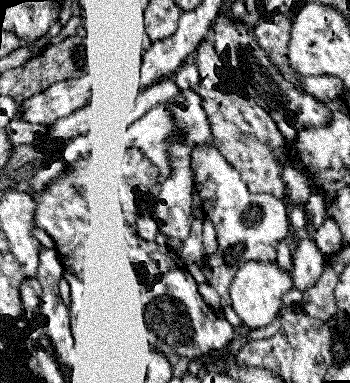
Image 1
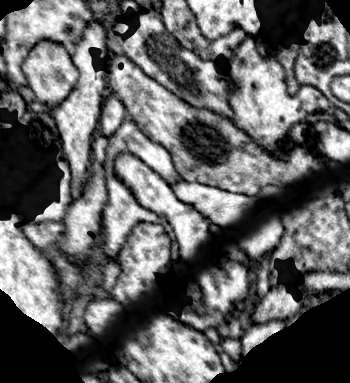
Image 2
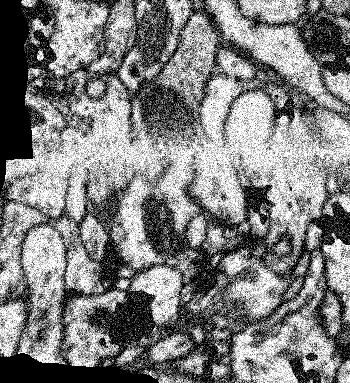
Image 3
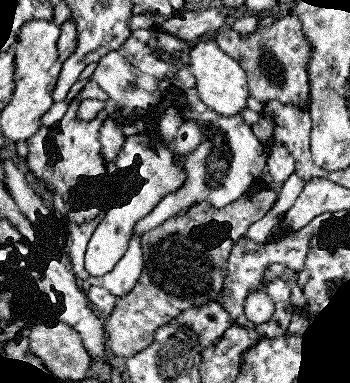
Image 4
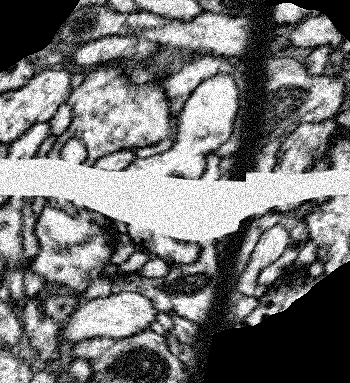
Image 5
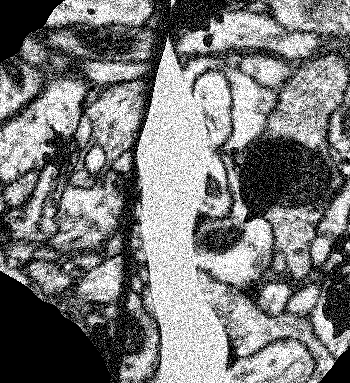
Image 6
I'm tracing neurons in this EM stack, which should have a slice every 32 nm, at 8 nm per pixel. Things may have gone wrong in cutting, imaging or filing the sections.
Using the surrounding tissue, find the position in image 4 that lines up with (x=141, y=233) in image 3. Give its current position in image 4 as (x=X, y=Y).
(x=237, y=159)

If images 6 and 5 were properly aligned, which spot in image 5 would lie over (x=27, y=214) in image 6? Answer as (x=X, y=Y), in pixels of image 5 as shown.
(x=10, y=221)

